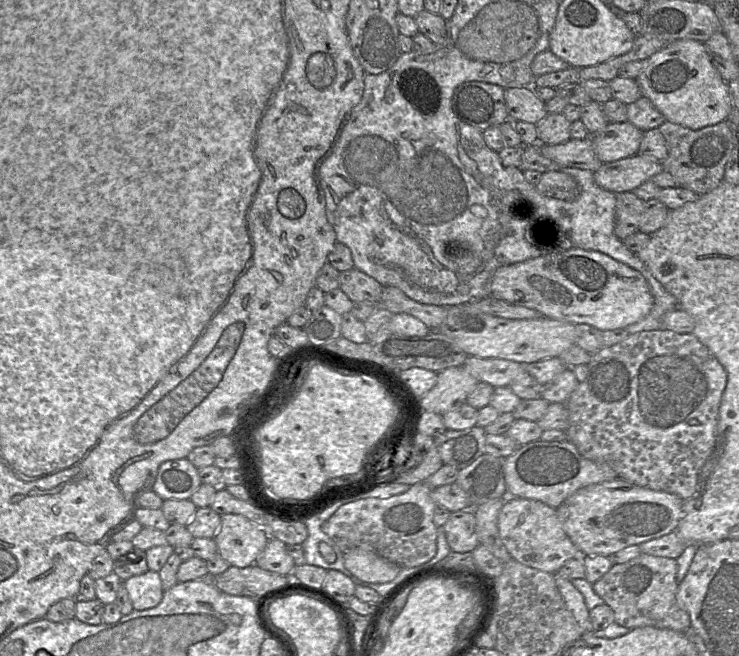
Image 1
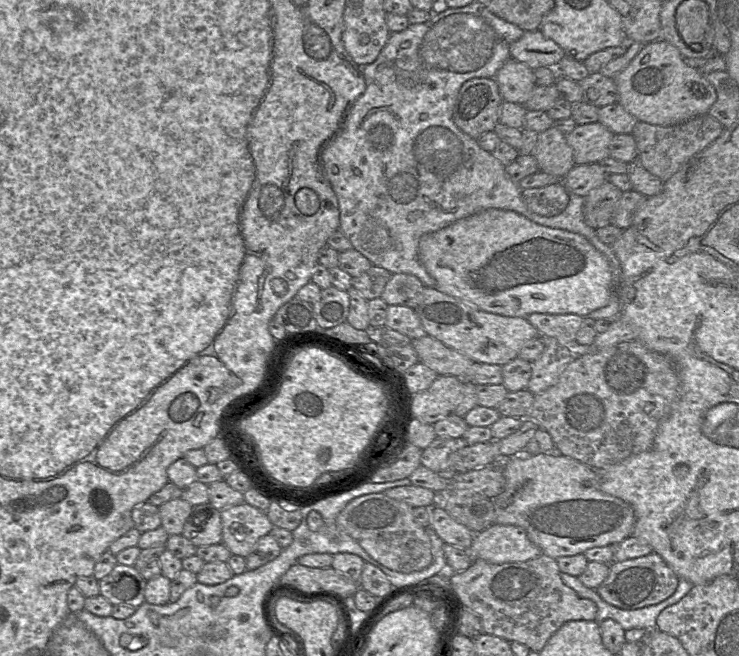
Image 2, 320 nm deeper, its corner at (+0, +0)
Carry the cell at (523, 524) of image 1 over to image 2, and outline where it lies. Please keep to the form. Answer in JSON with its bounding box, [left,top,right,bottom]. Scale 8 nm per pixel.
[469,523,542,564]

